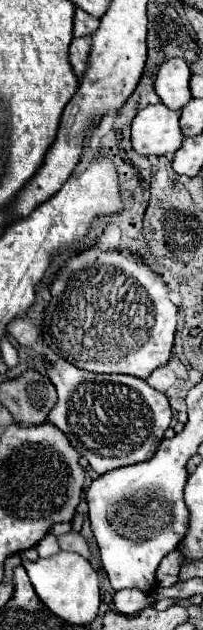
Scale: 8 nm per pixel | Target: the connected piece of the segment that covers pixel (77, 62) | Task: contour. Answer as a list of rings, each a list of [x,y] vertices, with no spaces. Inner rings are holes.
[[[81,36],[71,42],[69,60],[71,60],[71,66],[79,78],[85,74],[85,68],[89,64],[89,54],[91,54],[89,48],[91,48],[91,36]]]

